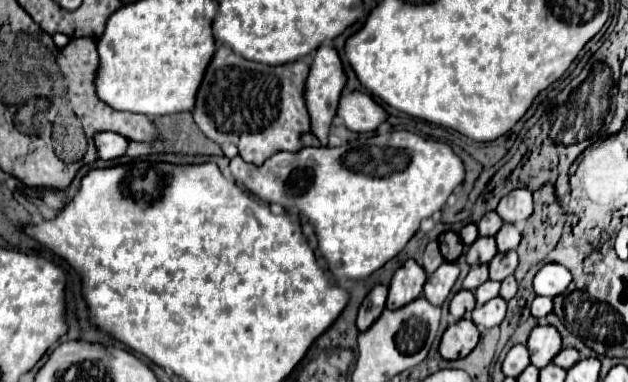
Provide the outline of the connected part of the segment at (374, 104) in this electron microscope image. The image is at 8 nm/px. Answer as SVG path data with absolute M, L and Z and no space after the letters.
M352 91L340 97L338 117L344 119L350 131L362 133L362 131L376 131L388 119L388 113L372 95Z

